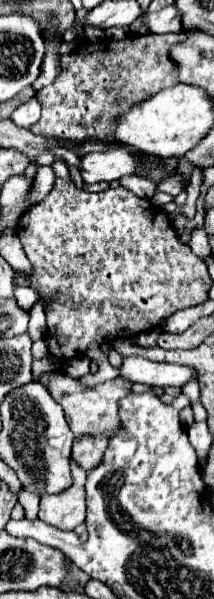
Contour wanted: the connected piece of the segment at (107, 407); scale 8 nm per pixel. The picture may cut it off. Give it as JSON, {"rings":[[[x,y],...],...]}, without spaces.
{"rings":[[[56,372],[44,374],[40,382],[50,384],[50,394],[64,408],[66,422],[76,438],[100,436],[100,434],[106,434],[108,438],[112,438],[114,434],[118,434],[122,426],[118,416],[118,404],[122,398],[126,398],[132,392],[132,384],[134,384],[128,378],[114,378],[104,384],[96,384],[92,388],[78,388],[72,384],[72,378],[68,378],[66,374],[56,374]]]}

